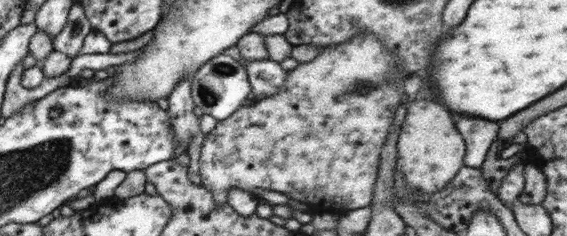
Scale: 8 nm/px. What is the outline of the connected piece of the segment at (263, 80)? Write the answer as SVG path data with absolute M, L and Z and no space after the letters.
M269 58L247 61L246 72L255 95L255 101L264 100L281 91L285 85L288 71L281 64Z

